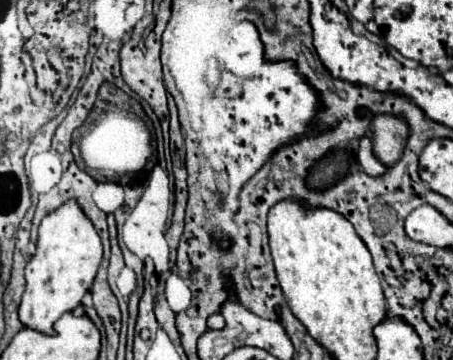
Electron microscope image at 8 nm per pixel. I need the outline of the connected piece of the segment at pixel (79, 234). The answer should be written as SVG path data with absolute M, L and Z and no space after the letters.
M67 201L57 211L49 213L39 227L37 253L25 265L27 287L19 305L19 321L27 329L53 335L53 323L63 313L71 313L81 305L83 295L91 289L101 257L101 239L95 227L91 227L91 221L79 211L77 201Z

